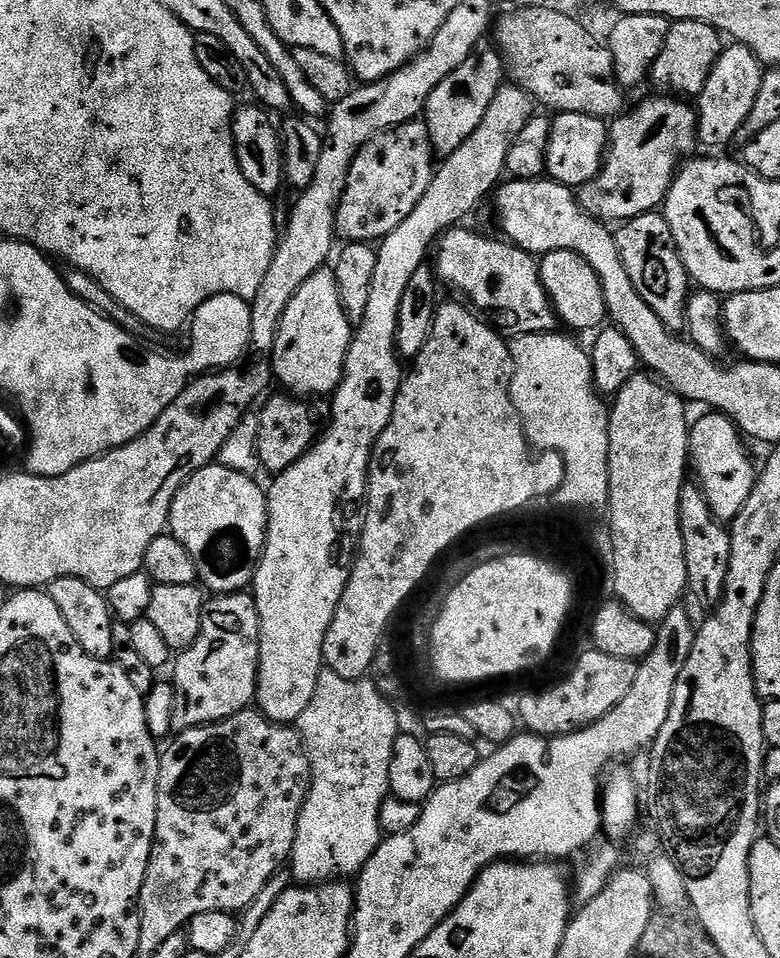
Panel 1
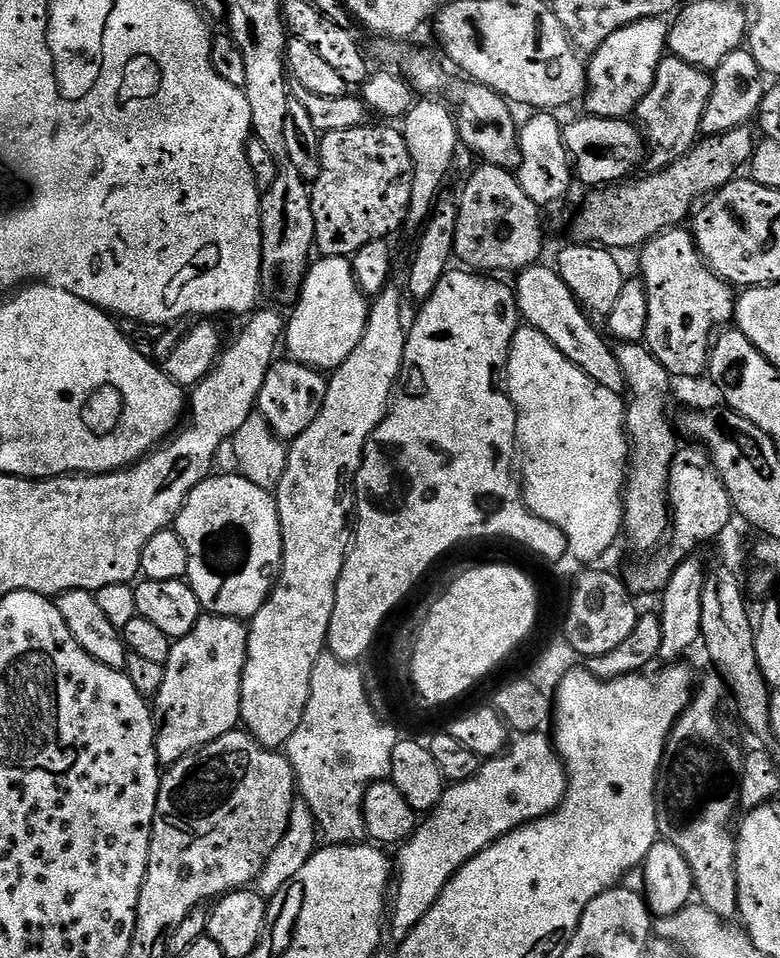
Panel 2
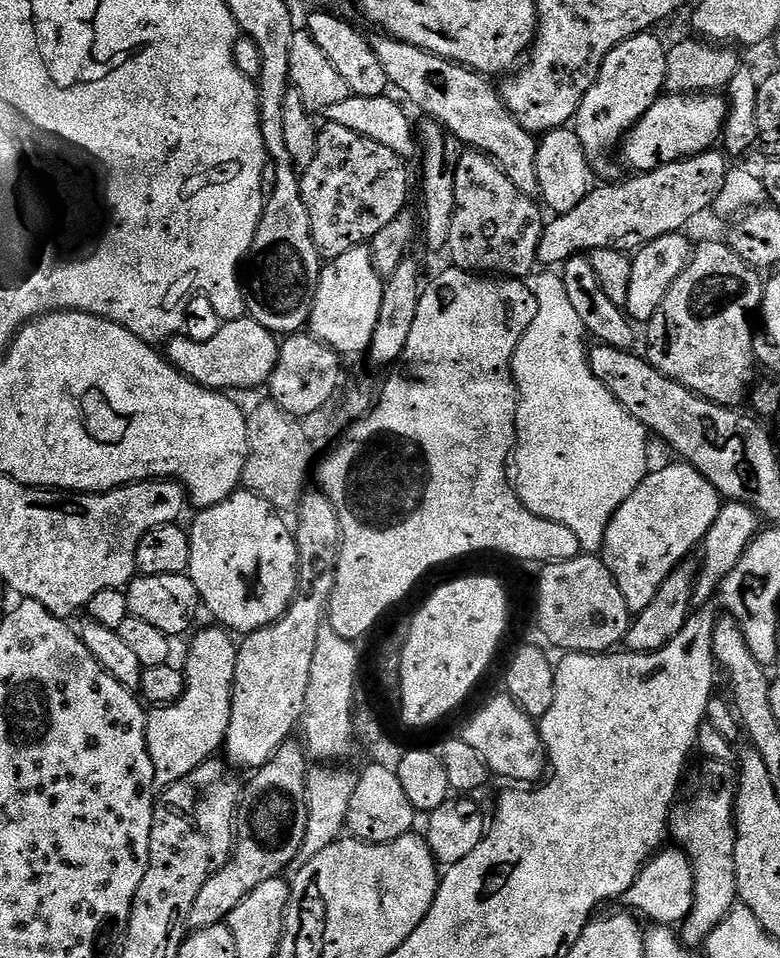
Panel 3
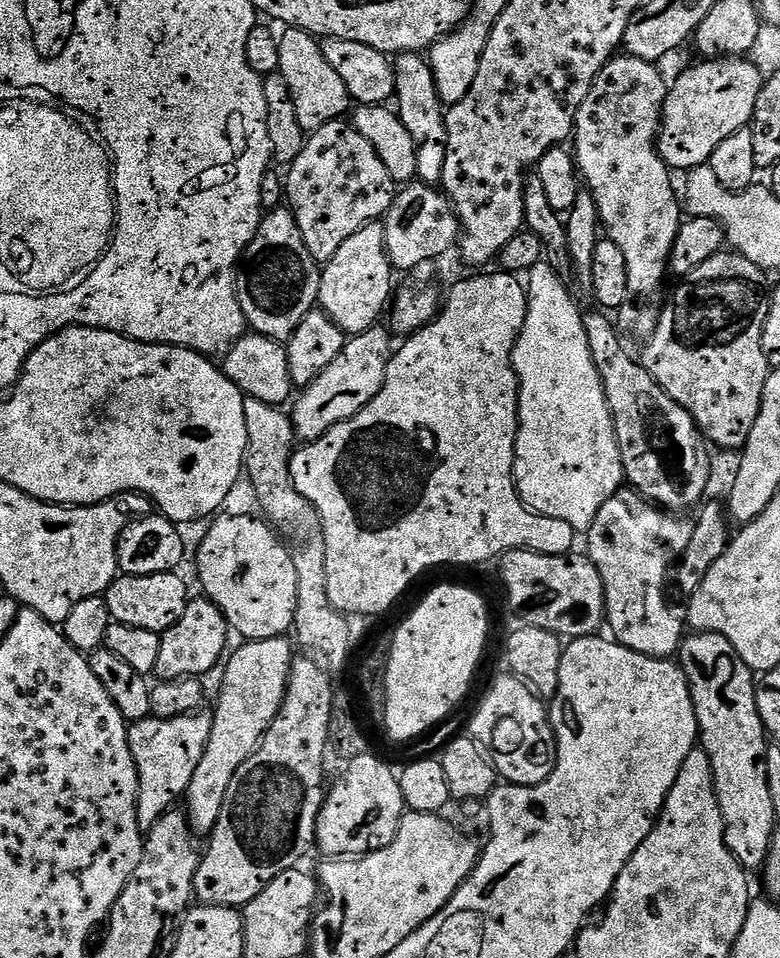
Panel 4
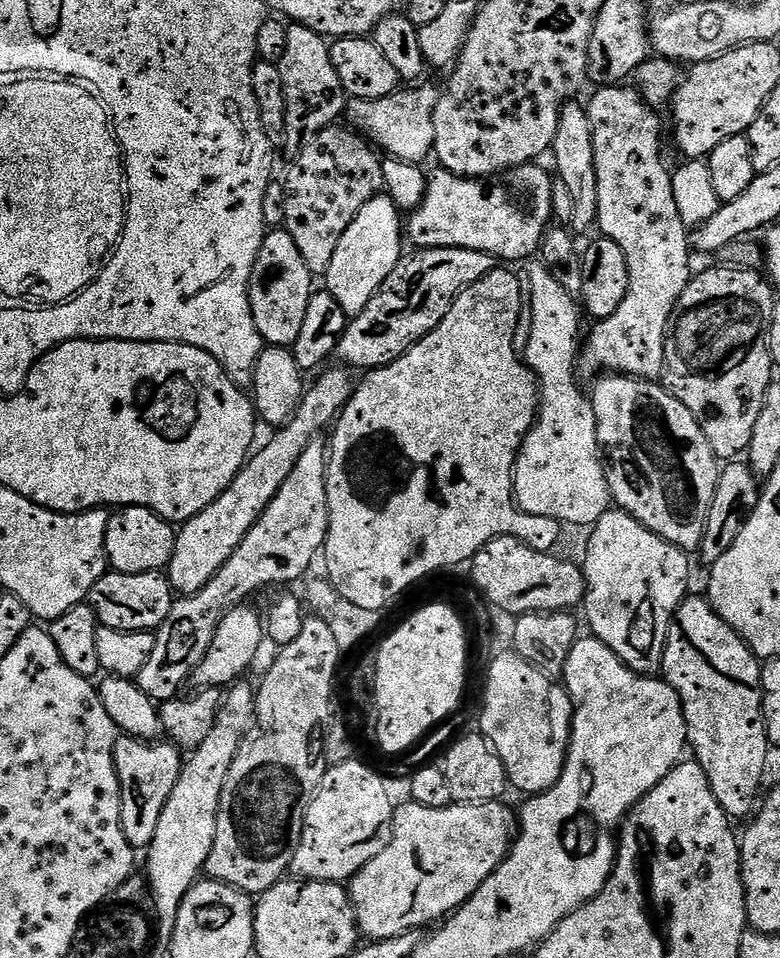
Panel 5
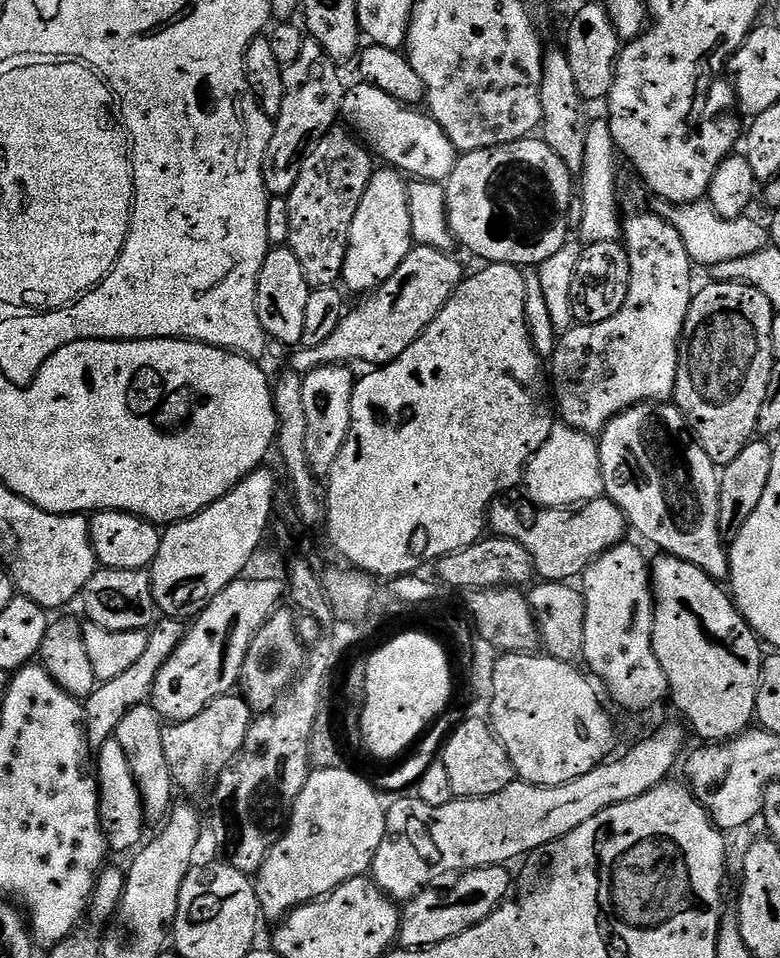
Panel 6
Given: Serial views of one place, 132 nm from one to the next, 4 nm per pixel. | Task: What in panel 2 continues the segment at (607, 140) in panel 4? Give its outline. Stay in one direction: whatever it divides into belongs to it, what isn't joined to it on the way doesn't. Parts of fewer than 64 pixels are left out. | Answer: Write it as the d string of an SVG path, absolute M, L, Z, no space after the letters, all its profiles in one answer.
M663 19L639 20L625 28L619 28L602 46L596 49L590 60L589 89L586 93L587 115L618 120L628 118L646 98L658 66L668 52L669 25Z

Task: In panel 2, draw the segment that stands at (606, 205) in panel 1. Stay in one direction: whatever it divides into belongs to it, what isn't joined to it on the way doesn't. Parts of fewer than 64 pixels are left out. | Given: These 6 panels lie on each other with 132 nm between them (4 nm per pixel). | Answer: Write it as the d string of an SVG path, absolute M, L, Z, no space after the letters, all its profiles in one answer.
M665 55L664 61L658 66L654 86L650 86L646 98L642 98L642 102L634 113L635 119L642 125L642 132L646 137L646 164L649 164L649 169L665 168L695 147L702 136L704 115L706 114L706 106L710 102L711 93L712 76L705 69L690 66L690 62L682 62L682 58L677 56Z

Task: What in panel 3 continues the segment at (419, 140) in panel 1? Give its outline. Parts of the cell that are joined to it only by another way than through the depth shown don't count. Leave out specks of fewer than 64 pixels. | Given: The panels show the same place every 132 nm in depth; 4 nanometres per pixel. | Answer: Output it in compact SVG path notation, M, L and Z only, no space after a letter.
M321 123L316 132L316 152L310 166L302 169L300 176L300 194L306 206L306 214L310 220L312 241L321 257L331 258L346 254L346 250L367 245L401 212L405 211L408 200L408 172L404 169L405 161L394 154L394 150L386 150L374 138L366 138L362 134L354 134L354 130L346 130L346 126Z

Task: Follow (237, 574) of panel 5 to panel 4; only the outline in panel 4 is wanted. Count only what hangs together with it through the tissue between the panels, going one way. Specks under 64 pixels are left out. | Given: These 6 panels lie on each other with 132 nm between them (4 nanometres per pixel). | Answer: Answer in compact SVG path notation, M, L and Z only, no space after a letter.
M189 599L186 614L182 614L182 618L178 618L174 627L161 635L158 646L158 666L154 673L157 681L204 678L204 675L216 663L218 663L217 665L221 663L222 657L225 655L224 647L228 644L228 636L230 637L228 623L222 610L218 610L218 606L213 600L199 599Z

